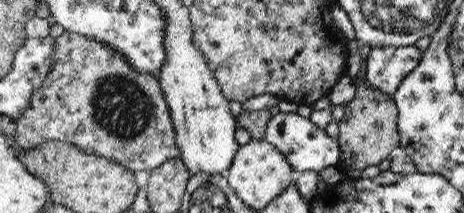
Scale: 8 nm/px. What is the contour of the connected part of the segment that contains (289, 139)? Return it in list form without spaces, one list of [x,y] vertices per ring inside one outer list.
[[[278,112],[270,117],[264,139],[274,144],[286,156],[295,173],[303,171],[321,171],[329,166],[339,166],[341,150],[335,138],[327,136],[325,130],[313,124],[297,112]]]

